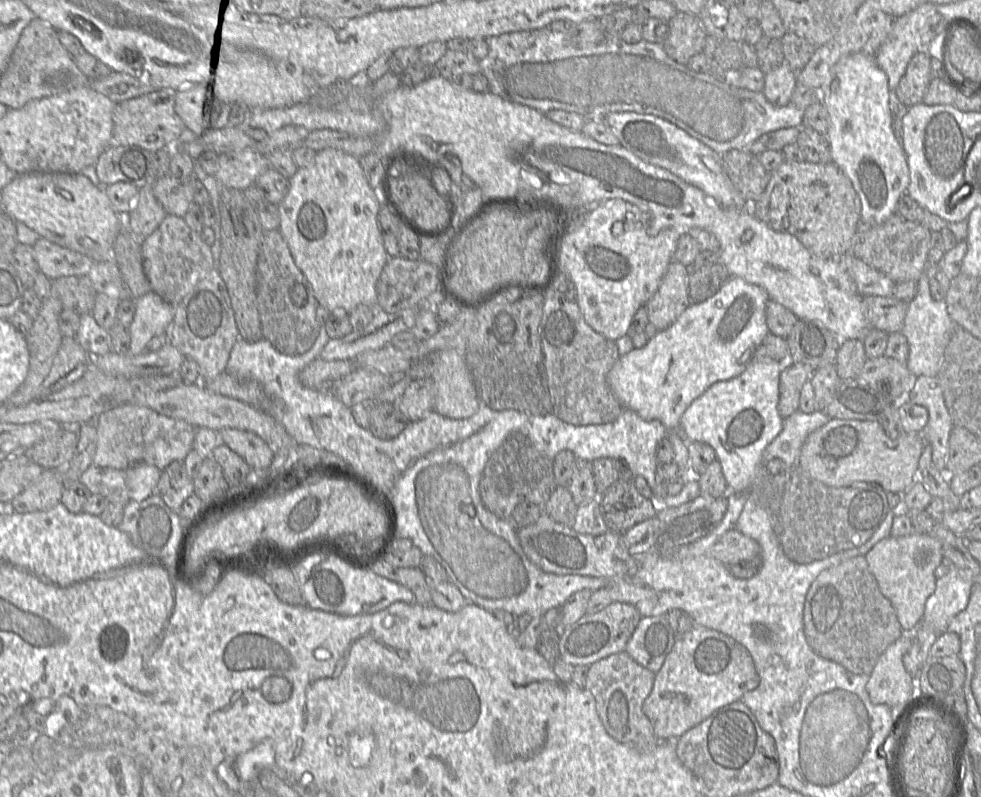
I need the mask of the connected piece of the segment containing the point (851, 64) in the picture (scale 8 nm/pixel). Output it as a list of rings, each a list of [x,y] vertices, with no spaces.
[[[854,53],[833,66],[828,80],[820,89],[820,99],[828,113],[826,138],[831,161],[850,180],[861,202],[861,223],[881,224],[896,213],[899,197],[907,192],[909,167],[906,154],[894,135],[893,99],[885,72],[876,64],[875,54]]]

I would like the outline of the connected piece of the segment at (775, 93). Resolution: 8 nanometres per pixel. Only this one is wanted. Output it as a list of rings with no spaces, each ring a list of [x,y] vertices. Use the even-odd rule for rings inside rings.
[[[784,61],[779,67],[765,74],[763,93],[767,100],[775,106],[786,106],[797,85],[797,72]]]

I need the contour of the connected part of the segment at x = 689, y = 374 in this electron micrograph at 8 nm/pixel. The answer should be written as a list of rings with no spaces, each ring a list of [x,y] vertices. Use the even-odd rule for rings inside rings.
[[[731,276],[717,293],[703,302],[691,303],[669,327],[659,330],[645,346],[620,356],[607,374],[607,382],[624,408],[635,411],[645,420],[659,420],[667,428],[680,476],[690,475],[688,441],[681,434],[681,416],[691,402],[713,383],[739,375],[754,358],[756,348],[769,333],[765,315],[768,299],[760,286]]]

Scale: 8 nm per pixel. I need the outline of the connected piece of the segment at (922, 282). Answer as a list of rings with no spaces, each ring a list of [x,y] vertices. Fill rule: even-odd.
[[[927,259],[924,273],[917,281],[916,295],[907,304],[907,312],[901,330],[909,345],[909,354],[905,364],[914,377],[938,375],[944,351],[953,329],[953,321],[948,313],[945,300],[936,301],[930,293],[928,280],[933,278],[936,270],[937,264],[929,263]]]

